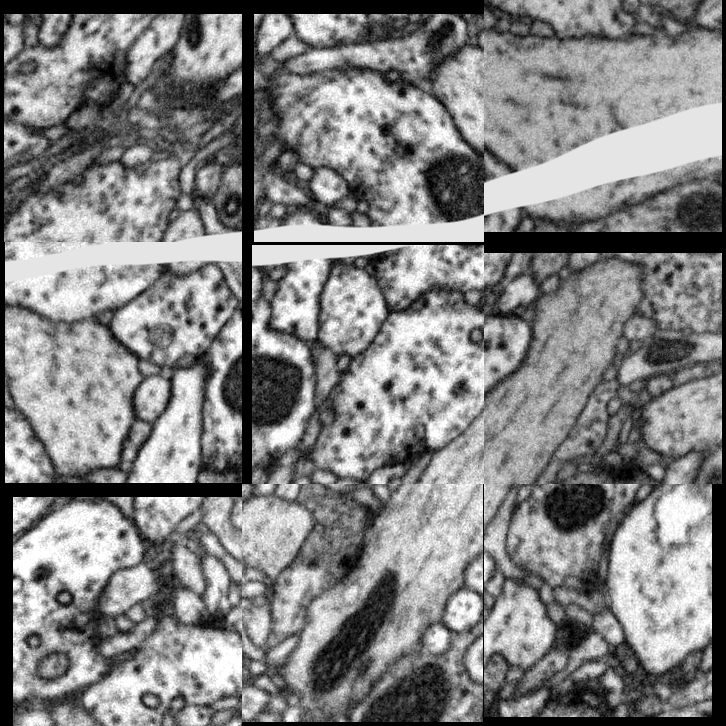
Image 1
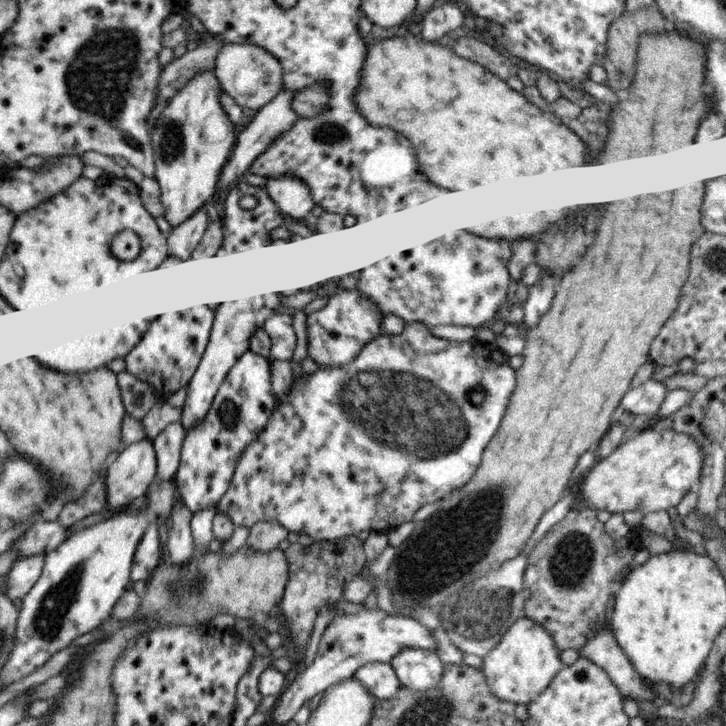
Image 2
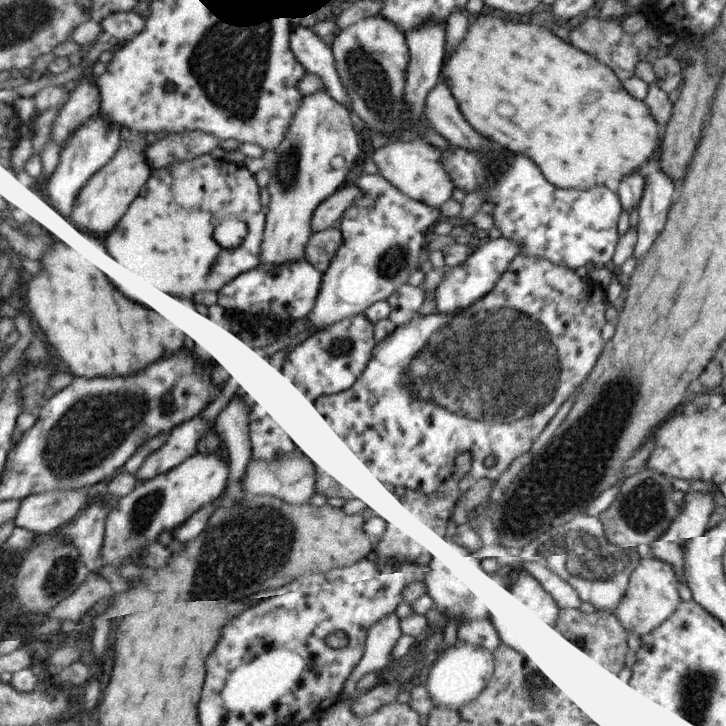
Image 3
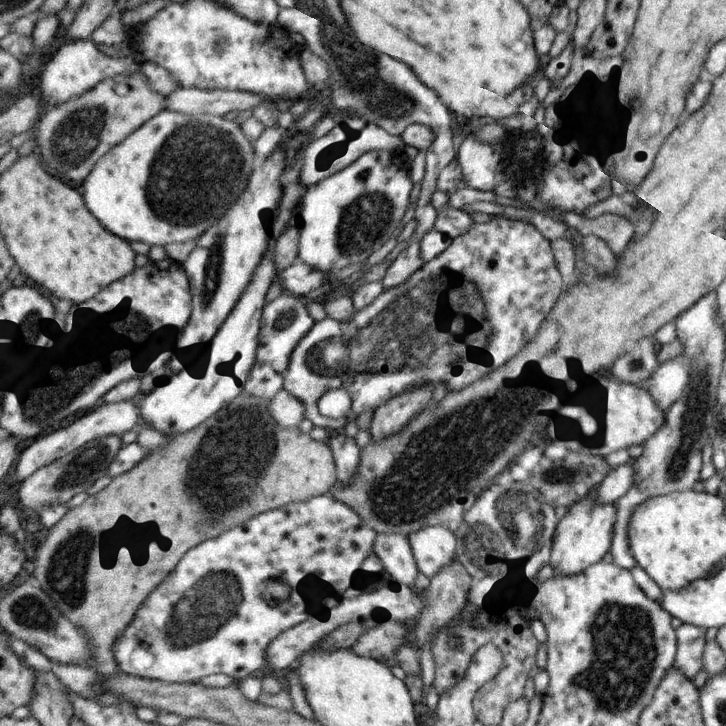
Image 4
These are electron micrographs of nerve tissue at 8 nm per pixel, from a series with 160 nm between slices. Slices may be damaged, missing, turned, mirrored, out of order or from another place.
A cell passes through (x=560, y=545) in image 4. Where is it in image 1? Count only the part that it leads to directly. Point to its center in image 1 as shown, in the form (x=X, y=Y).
(x=518, y=629)

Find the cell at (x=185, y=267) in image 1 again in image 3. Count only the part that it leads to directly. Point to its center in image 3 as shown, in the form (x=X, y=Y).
(x=332, y=210)

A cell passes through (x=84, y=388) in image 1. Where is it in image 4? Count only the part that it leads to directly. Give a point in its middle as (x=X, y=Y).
(x=53, y=237)

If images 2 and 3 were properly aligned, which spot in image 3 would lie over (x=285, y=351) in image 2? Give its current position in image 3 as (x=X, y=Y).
(x=401, y=314)

